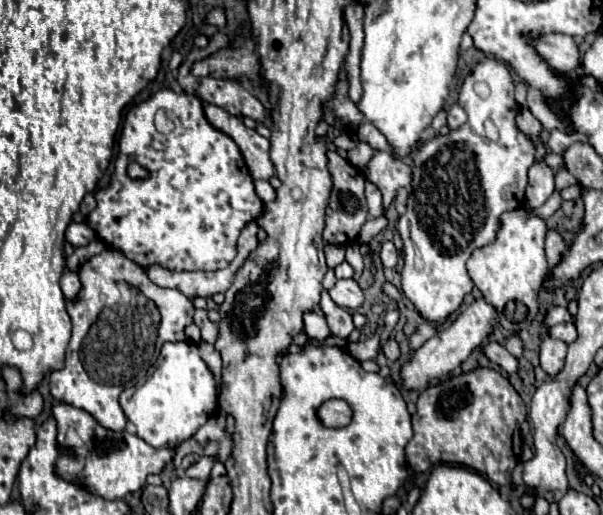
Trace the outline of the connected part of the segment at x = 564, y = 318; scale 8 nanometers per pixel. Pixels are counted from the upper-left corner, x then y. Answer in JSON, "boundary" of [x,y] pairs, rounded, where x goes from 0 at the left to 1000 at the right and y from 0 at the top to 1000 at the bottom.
{"boundary":[[[919,594],[919,598],[909,598],[902,617],[899,617],[899,633],[902,637],[912,637],[919,629],[929,629],[929,625],[945,625],[949,614],[942,610],[939,598],[929,598],[929,594]]]}

